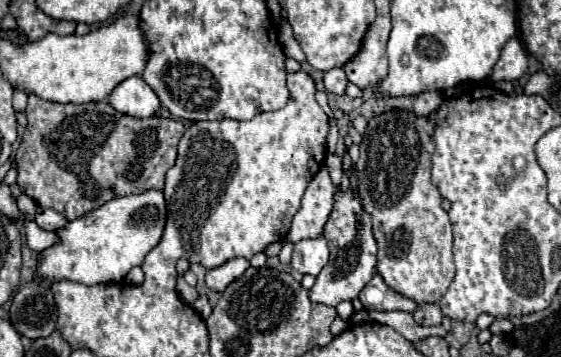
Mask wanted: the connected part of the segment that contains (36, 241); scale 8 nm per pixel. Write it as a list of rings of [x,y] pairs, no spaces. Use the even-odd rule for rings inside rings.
[[[25,221],[25,231],[27,231],[27,245],[47,245],[47,247],[53,247],[53,243],[57,243],[57,235],[55,233],[49,233],[49,231],[43,231],[37,227],[35,221]]]

